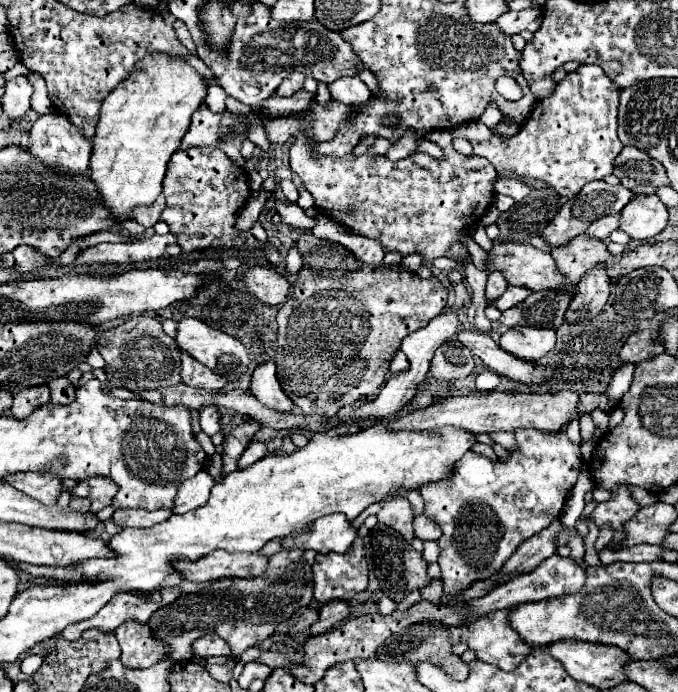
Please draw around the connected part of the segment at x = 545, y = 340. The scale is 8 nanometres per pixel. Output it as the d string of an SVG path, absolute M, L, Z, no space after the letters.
M516 326L500 336L500 348L526 362L540 360L554 348L554 344L556 344L556 332L550 328Z

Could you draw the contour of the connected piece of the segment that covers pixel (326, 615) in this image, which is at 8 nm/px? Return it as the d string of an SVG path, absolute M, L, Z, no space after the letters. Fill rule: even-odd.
M334 600L334 602L328 602L320 608L320 618L316 624L312 624L310 628L310 634L324 634L328 630L332 630L336 624L340 624L344 618L348 618L352 614L352 608L348 602L344 600Z

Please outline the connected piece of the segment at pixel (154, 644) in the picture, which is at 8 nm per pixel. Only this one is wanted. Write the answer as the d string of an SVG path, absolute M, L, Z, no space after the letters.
M128 621L116 630L116 638L120 642L120 660L130 668L148 668L169 658L168 645L154 638L148 624Z

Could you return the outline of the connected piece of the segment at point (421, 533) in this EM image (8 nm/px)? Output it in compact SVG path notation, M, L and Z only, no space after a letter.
M416 516L414 518L414 534L422 542L426 540L438 540L440 538L440 526L434 520L428 520L428 516Z

